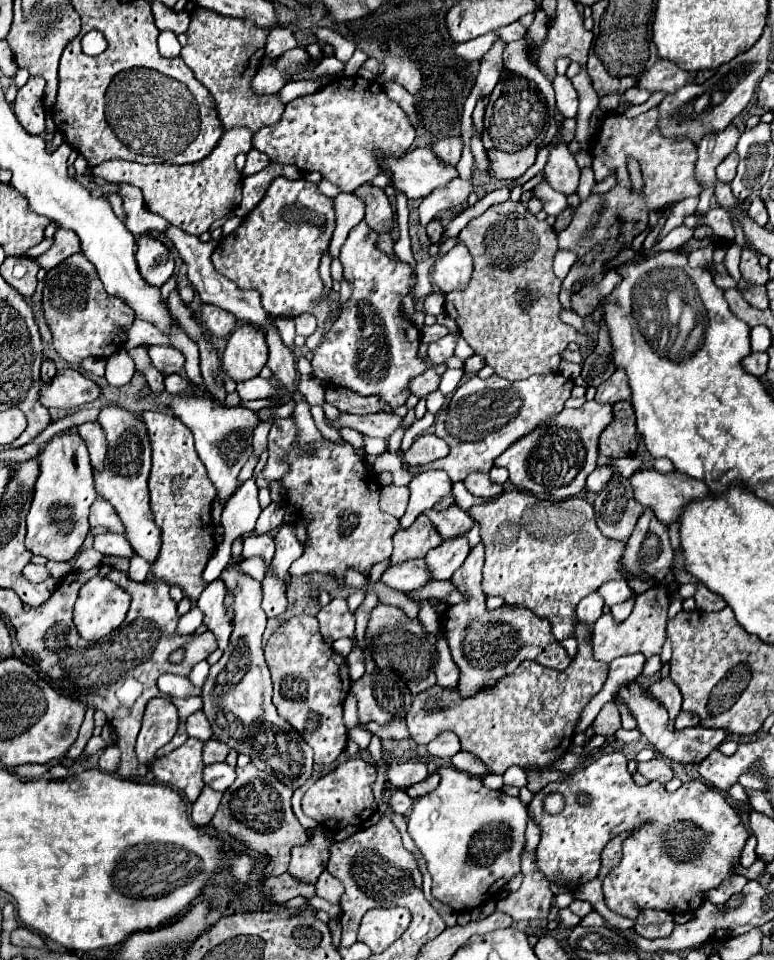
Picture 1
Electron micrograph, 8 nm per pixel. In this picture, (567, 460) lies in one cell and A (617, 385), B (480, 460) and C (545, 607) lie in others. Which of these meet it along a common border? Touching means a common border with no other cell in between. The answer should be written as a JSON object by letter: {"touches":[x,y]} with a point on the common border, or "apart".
{"A":{"touches":[603,402]},"B":{"touches":[526,434]},"C":{"touches":[526,492]}}

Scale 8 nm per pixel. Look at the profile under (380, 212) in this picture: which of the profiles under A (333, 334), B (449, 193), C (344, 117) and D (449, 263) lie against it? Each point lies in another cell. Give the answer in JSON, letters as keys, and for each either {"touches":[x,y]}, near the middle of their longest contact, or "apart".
{"A":{"touches":[370,226]},"B":"apart","C":{"touches":[361,184]},"D":"apart"}

